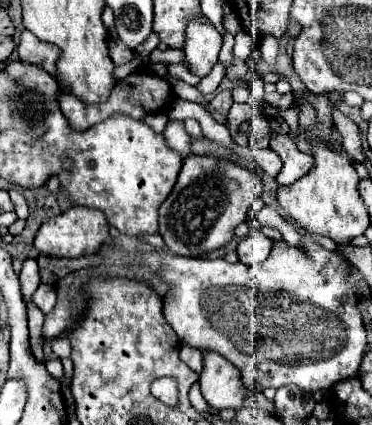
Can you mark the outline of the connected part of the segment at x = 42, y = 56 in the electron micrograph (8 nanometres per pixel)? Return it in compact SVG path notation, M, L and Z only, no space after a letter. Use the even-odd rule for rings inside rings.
M22 30L20 44L18 44L18 54L24 62L40 64L50 76L54 76L54 78L58 76L58 70L56 70L56 62L60 58L58 46L42 42L34 34L30 34L28 30Z

